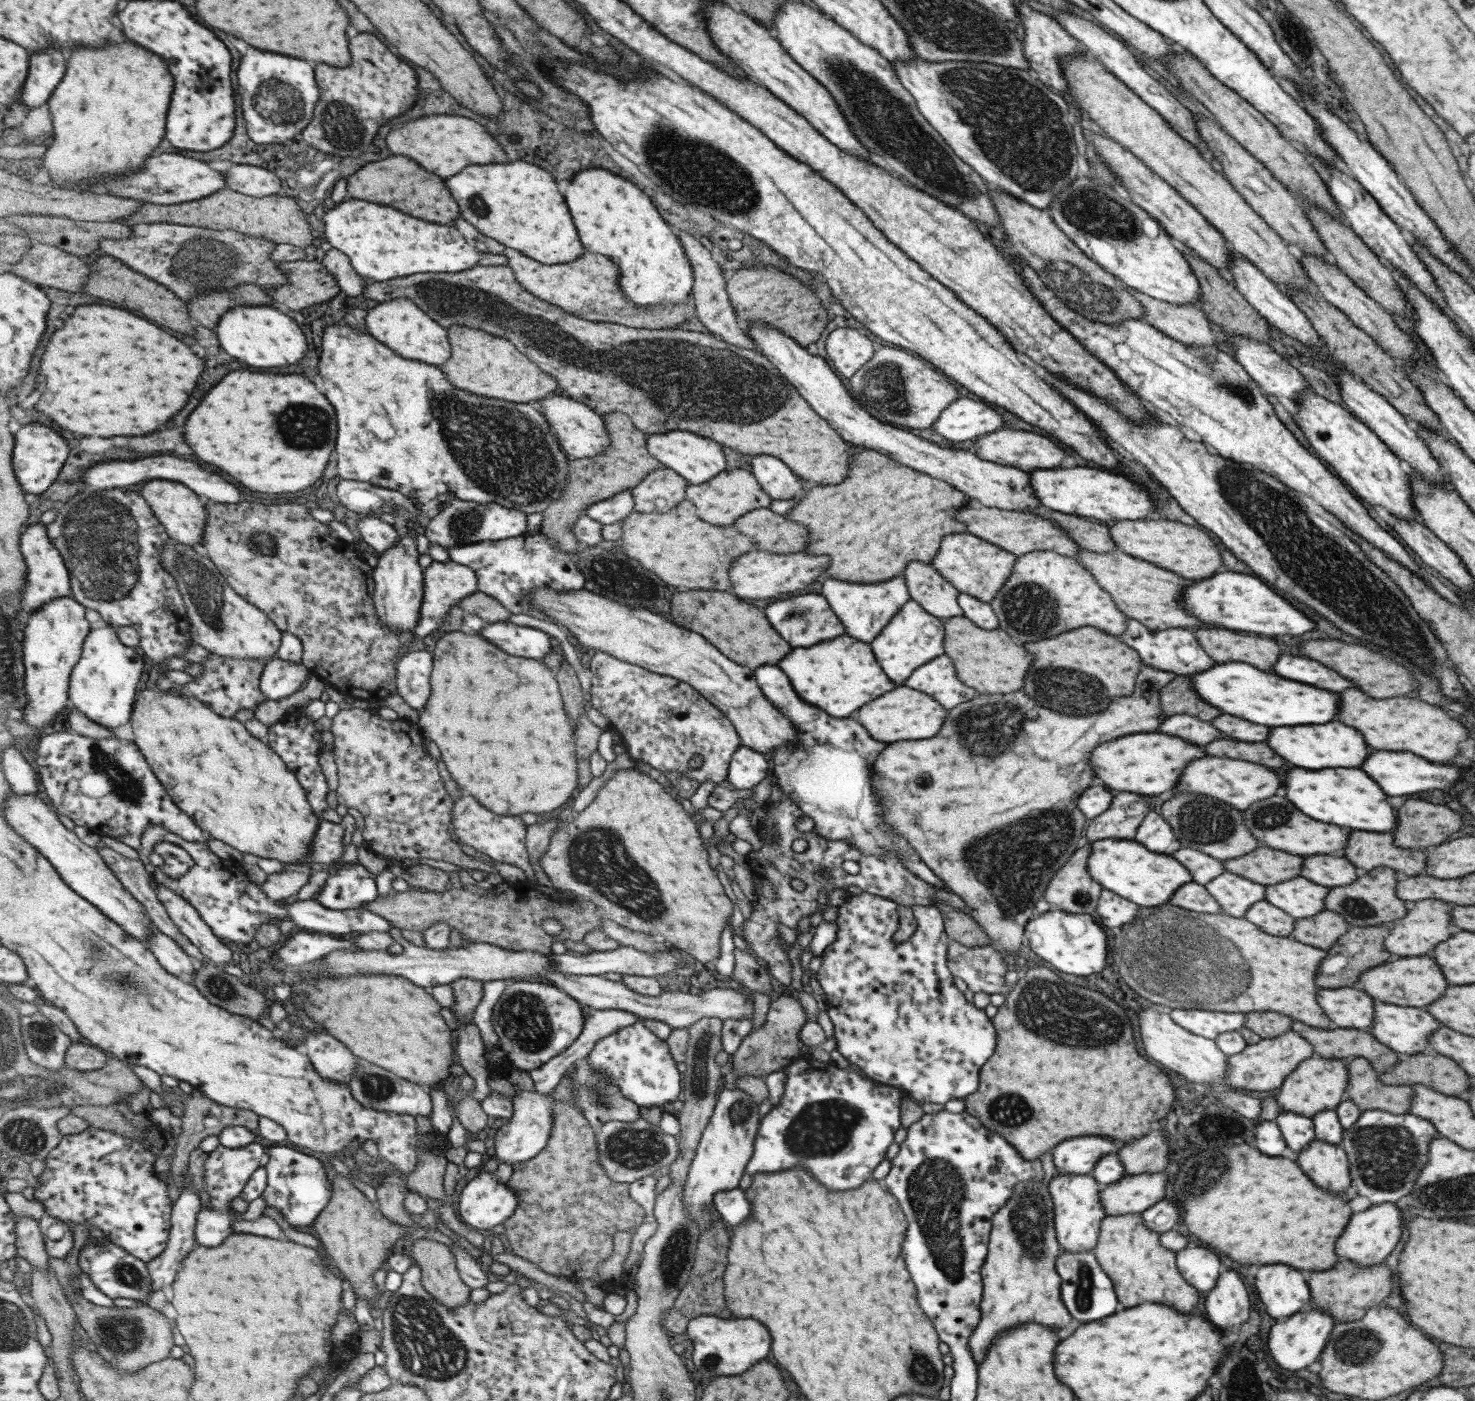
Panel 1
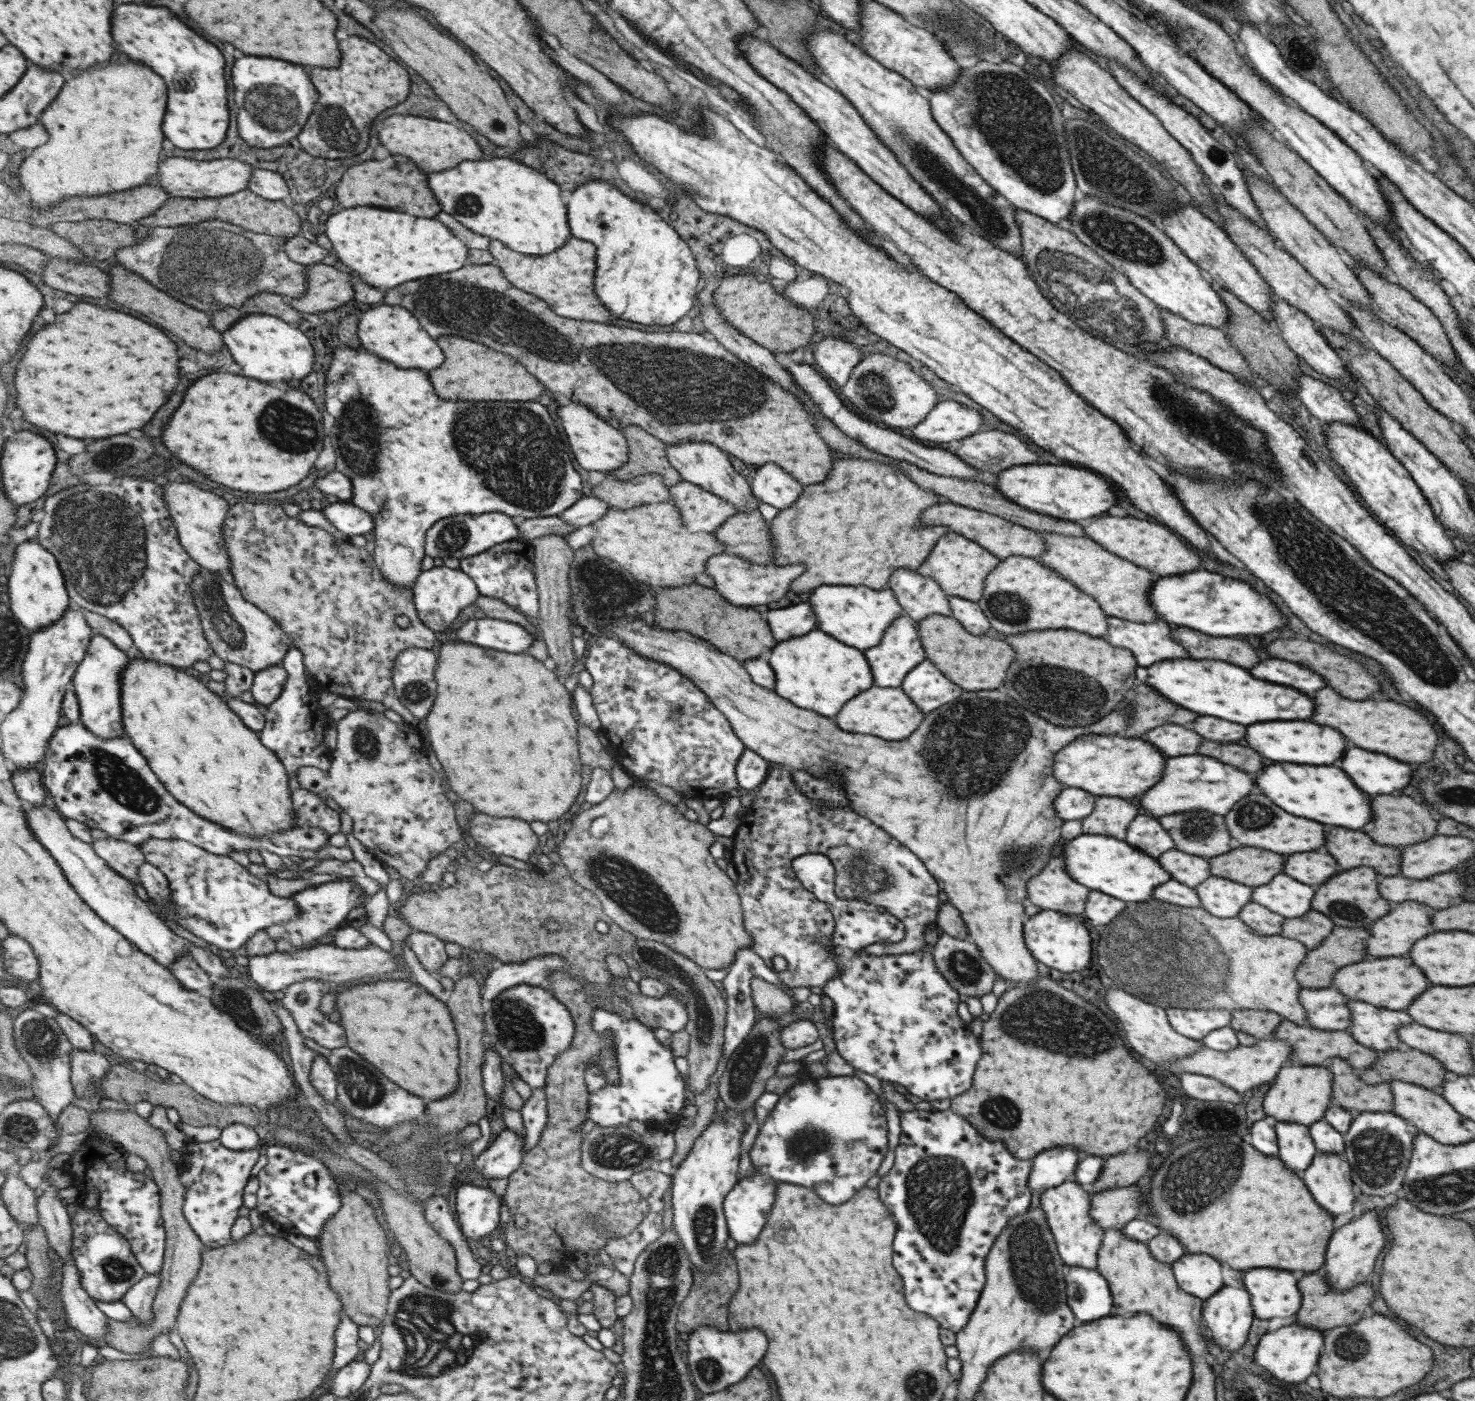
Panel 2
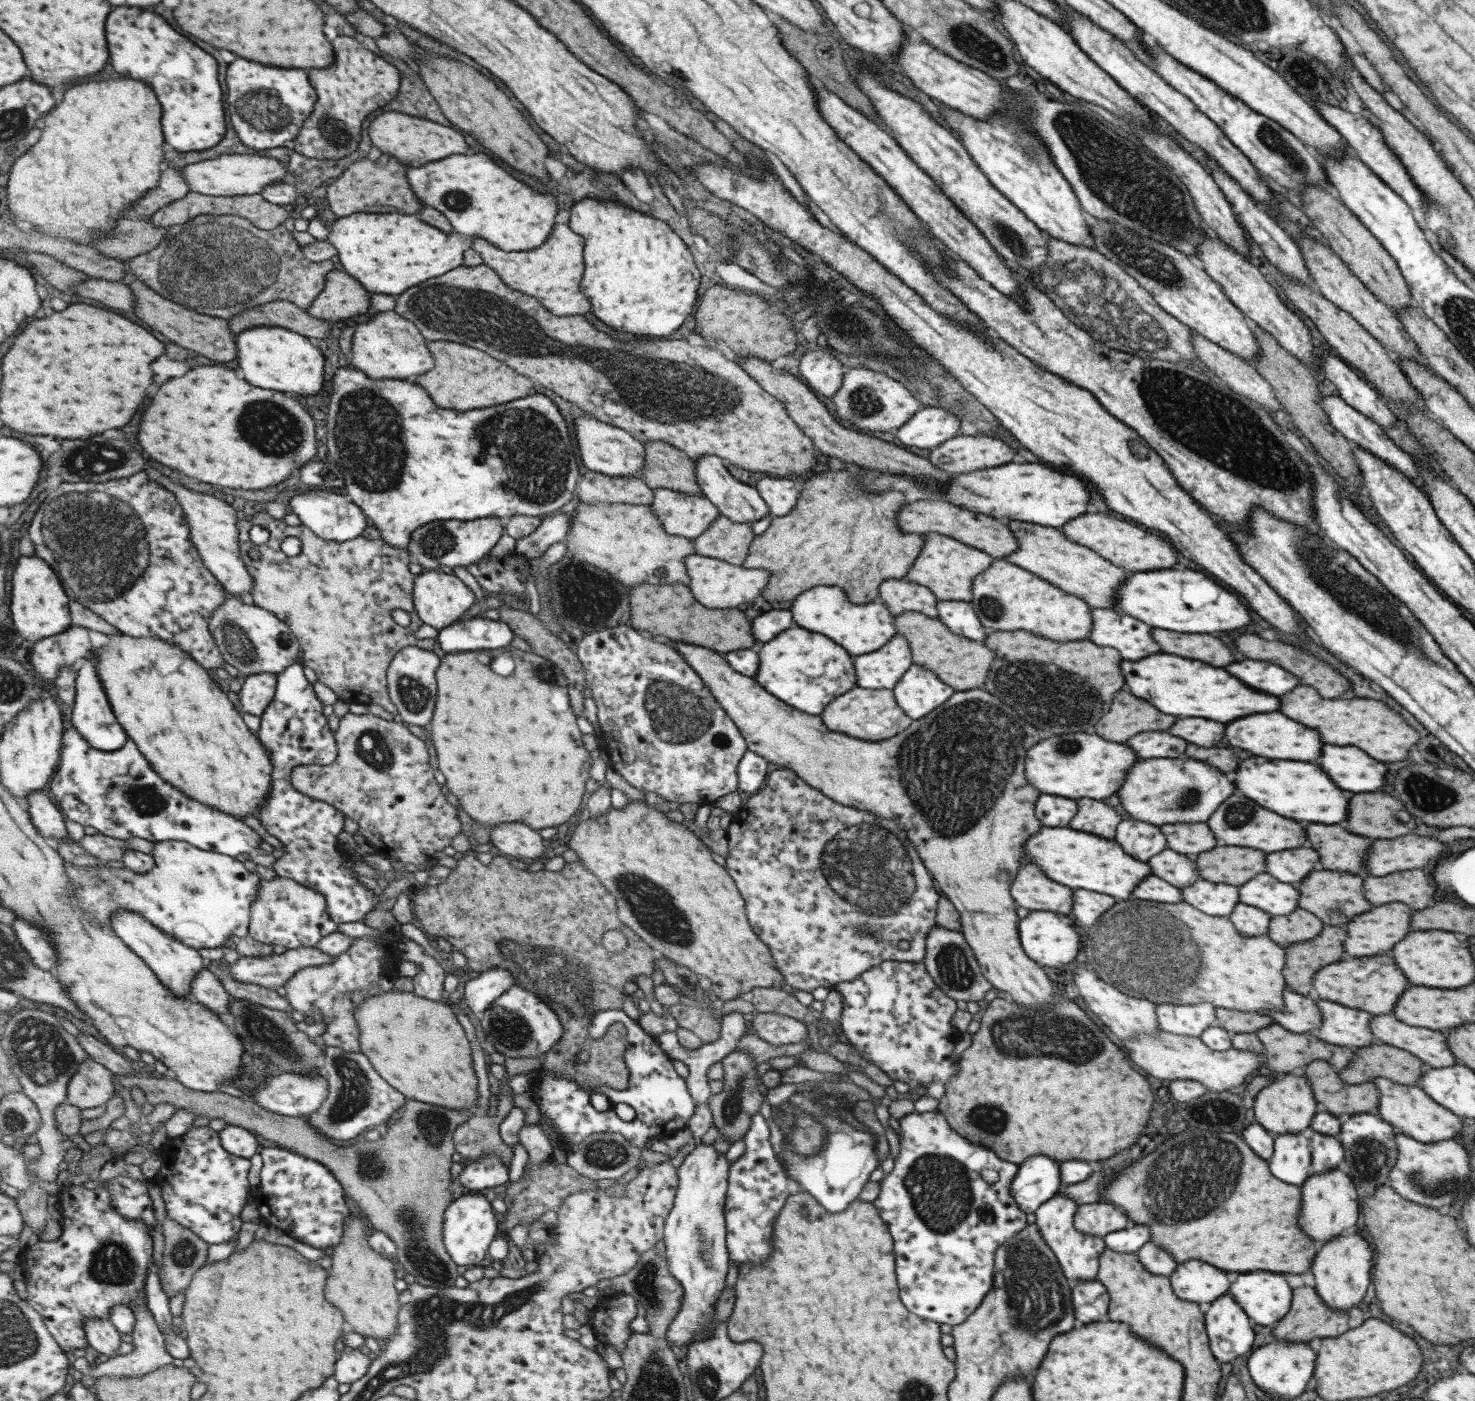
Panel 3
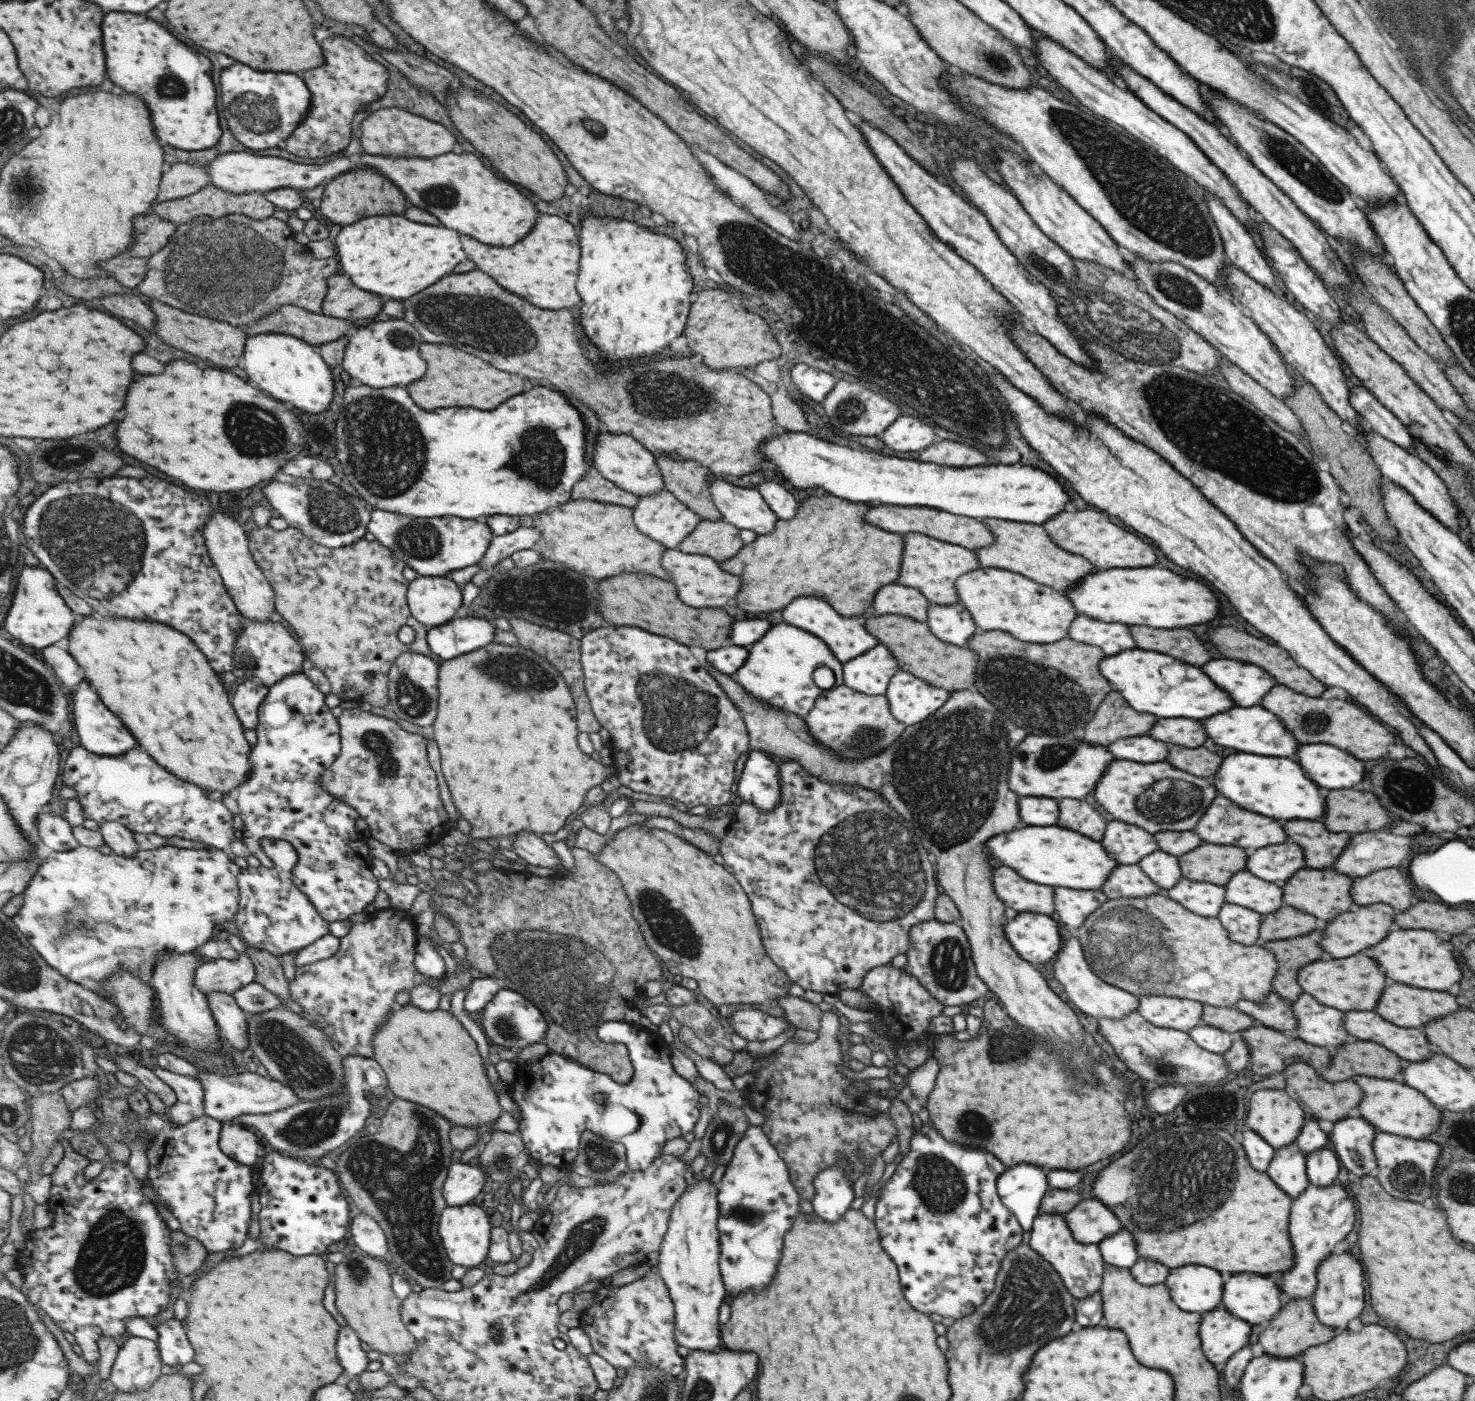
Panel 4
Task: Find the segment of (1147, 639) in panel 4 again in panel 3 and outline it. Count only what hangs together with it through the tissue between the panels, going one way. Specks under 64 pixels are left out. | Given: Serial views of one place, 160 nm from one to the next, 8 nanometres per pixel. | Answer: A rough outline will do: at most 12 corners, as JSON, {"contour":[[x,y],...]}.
{"contour":[[1150,627],[1161,652],[1227,666],[1233,652],[1213,636]]}

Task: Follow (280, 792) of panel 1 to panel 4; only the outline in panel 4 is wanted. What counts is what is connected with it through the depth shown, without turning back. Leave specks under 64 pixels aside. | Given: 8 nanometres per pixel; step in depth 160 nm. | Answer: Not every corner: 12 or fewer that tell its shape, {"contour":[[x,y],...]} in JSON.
{"contour":[[81,616],[68,650],[175,776],[254,767],[217,672],[172,625]]}

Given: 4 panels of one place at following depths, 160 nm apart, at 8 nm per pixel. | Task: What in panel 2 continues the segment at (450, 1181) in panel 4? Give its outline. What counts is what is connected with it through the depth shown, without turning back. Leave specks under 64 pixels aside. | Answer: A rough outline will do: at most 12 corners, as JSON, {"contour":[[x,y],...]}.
{"contour":[[506,1128],[474,1158],[488,1179],[511,1177],[524,1162],[526,1140]]}

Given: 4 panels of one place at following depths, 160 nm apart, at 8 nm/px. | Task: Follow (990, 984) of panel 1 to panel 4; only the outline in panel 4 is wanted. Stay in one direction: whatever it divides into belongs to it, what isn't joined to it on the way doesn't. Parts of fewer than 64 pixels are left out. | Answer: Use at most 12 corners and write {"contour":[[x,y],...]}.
{"contour":[[959,923],[914,924],[904,969],[943,1006],[982,1001]]}

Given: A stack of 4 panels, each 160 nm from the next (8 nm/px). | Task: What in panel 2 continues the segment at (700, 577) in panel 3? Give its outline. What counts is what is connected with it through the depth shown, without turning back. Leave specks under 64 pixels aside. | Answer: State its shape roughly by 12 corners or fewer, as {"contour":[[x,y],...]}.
{"contour":[[730,554],[707,572],[729,604],[763,610],[806,566]]}

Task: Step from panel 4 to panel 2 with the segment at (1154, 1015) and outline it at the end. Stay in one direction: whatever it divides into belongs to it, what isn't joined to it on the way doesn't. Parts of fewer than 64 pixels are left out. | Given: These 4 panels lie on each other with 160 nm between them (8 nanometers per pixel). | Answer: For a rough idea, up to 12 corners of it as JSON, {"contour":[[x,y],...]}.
{"contour":[[1164,1009],[1179,1035],[1201,1041],[1227,1027],[1225,1009]]}

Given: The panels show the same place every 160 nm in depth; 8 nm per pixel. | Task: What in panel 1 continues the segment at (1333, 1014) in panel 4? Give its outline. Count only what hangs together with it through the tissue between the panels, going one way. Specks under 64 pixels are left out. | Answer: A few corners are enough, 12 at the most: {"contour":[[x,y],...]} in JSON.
{"contour":[[1374,1002],[1367,1030],[1405,1056],[1430,1051],[1423,1008]]}

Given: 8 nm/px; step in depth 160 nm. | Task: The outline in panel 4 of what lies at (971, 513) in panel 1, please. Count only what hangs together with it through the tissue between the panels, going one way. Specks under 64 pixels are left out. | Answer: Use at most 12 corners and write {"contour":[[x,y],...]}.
{"contour":[[875,506],[865,520],[973,551],[994,543],[980,519],[933,507]]}

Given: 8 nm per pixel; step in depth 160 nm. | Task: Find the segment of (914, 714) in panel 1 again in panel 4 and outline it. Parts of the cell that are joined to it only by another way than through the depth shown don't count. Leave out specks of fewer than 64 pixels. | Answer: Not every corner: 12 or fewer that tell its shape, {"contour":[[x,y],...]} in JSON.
{"contour":[[823,690],[803,719],[844,759],[881,754],[906,727],[884,695]]}

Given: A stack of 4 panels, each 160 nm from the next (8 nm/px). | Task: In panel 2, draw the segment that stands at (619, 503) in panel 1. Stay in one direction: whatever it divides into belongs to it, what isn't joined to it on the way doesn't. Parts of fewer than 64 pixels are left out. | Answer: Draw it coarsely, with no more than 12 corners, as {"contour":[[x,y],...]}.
{"contour":[[590,495],[561,516],[578,529],[601,520],[611,508]]}

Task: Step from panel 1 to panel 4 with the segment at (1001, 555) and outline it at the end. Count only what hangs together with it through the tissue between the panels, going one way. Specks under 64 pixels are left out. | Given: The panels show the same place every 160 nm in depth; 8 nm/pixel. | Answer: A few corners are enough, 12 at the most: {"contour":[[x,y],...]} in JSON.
{"contour":[[909,532],[897,584],[931,604],[958,602],[977,569],[968,548]]}

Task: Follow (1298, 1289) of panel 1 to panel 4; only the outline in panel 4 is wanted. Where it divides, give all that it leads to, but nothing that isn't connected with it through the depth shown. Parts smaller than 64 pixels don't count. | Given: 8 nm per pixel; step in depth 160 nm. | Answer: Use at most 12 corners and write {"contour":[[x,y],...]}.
{"contour":[[1235,1274],[1220,1305],[1266,1325],[1284,1303],[1261,1274]]}

